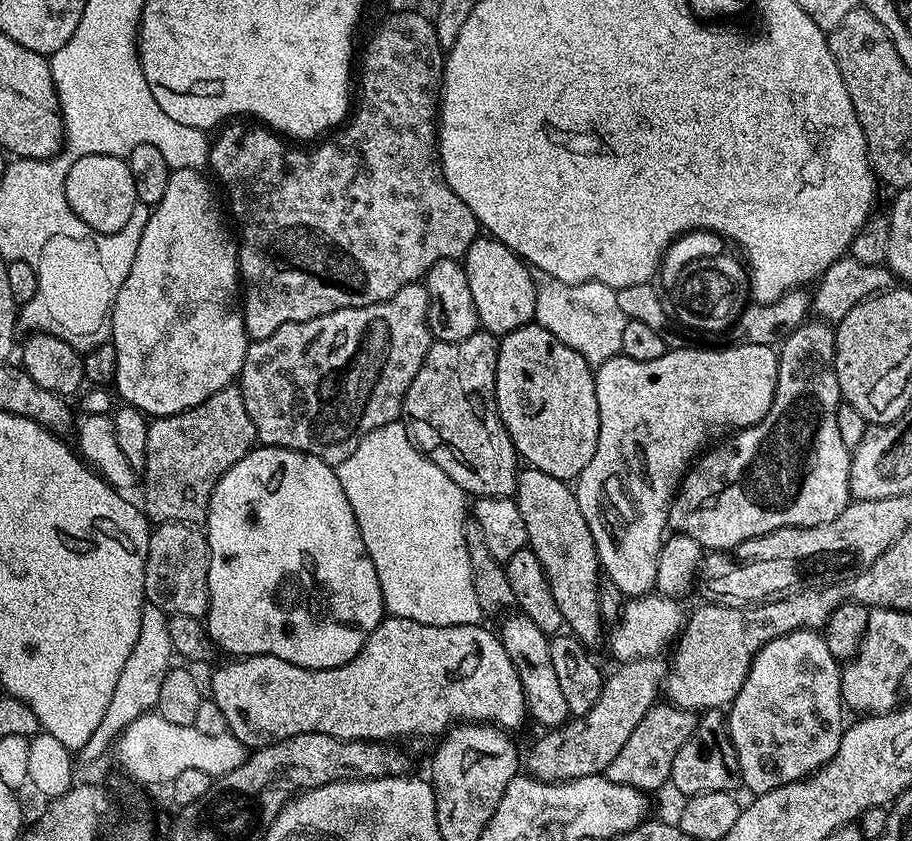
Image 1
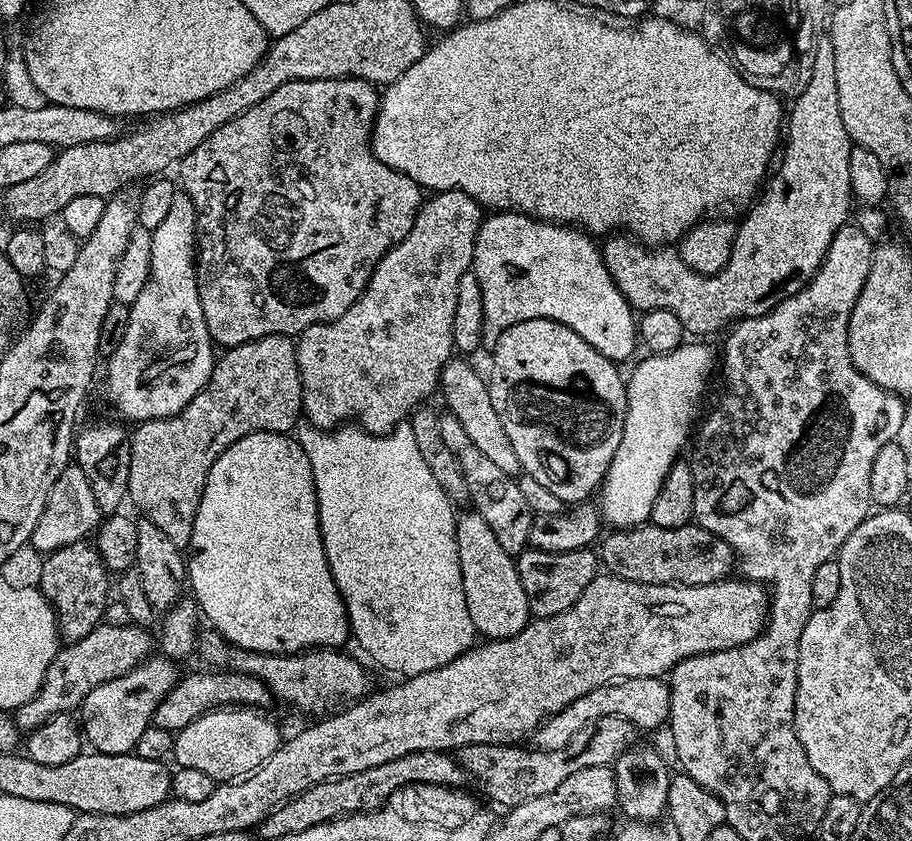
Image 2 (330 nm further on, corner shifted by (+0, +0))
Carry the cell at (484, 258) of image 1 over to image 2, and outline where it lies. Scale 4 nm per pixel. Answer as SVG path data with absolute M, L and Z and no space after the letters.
M493 211L481 220L470 270L482 286L487 335L495 338L518 322L546 318L570 326L608 360L626 359L638 348L638 320L606 270L601 245L592 240L575 226L536 220L521 212Z

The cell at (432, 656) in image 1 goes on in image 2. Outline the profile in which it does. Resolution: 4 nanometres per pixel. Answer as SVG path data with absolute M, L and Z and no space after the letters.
M204 670L199 676L192 672L189 676L181 675L173 686L158 702L156 713L152 716L152 723L162 730L170 730L173 734L181 732L190 722L202 718L208 712L215 712L218 708L229 706L247 706L257 710L267 709L270 693L268 687L258 678L247 676L241 672L226 672L223 670Z

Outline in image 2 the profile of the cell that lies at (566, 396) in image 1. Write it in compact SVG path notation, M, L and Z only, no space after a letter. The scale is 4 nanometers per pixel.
M534 318L530 322L518 322L514 326L505 328L499 336L495 337L496 349L492 352L492 376L487 377L488 389L490 390L490 402L494 402L494 410L498 410L498 418L502 418L502 426L510 438L510 446L514 446L514 454L518 454L518 462L521 469L527 475L538 478L546 490L558 494L558 498L564 501L565 505L575 506L587 501L588 496L597 491L604 483L604 475L614 458L614 450L618 450L618 442L622 442L622 430L626 422L626 398L628 397L628 386L625 377L620 377L620 372L613 361L608 360L586 338L578 338L570 326L562 326L562 322L554 322L546 318Z

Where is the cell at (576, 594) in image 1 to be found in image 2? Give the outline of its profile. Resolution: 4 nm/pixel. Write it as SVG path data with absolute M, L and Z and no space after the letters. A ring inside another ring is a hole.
M453 358L445 364L440 371L439 391L444 391L444 400L448 403L447 411L458 422L462 422L462 430L470 437L470 442L498 466L506 475L513 478L521 475L522 469L518 462L518 454L514 454L514 446L510 446L510 438L502 426L502 418L498 418L498 410L494 410L494 402L490 402L490 390L488 389L487 379L479 376L470 365L467 359ZM460 359L460 360L459 360Z

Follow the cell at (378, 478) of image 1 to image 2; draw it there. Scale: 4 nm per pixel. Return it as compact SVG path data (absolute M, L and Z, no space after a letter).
M304 422L295 429L294 438L302 446L302 450L306 454L306 458L310 458L310 470L314 474L314 490L316 491L316 501L318 502L318 518L320 519L320 533L322 534L322 542L326 550L326 558L330 566L330 574L334 574L334 582L338 586L338 590L344 599L344 605L348 611L348 626L354 640L360 643L360 648L377 664L380 668L385 668L388 672L397 672L397 677L407 678L410 676L417 676L418 674L426 674L426 670L438 670L446 662L450 662L454 658L458 658L462 653L468 651L477 643L478 633L474 622L470 618L470 610L466 610L466 594L462 590L462 570L458 566L458 542L456 541L456 517L457 513L452 512L454 508L453 501L449 500L446 493L442 490L442 486L438 486L438 481L434 479L434 474L430 474L429 468L426 467L426 461L422 459L422 454L418 451L418 442L414 442L414 430L411 423L405 422L392 429L390 432L377 434L368 432L365 428L359 426L341 426L331 430L323 428L316 428L314 425Z

